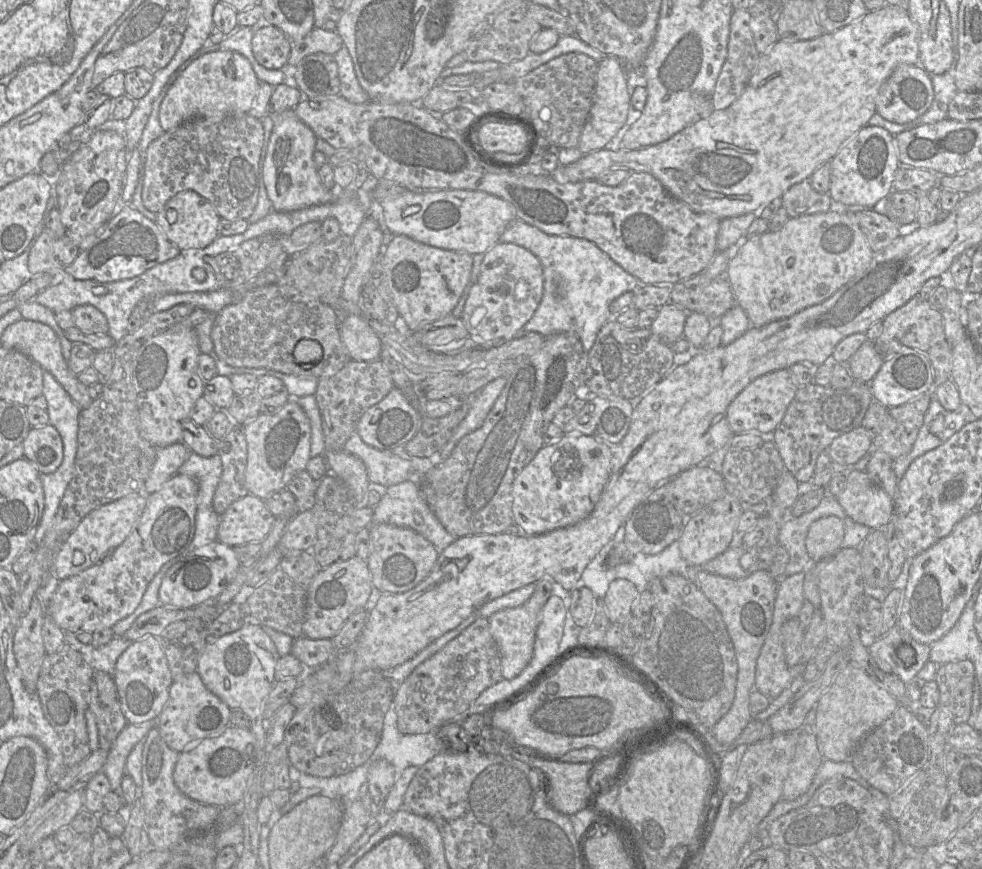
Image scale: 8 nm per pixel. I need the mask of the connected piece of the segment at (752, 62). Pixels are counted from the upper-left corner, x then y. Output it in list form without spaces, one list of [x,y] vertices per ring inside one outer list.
[[[747,9],[734,10],[730,20],[730,34],[727,58],[717,78],[712,94],[713,109],[724,110],[734,103],[747,87],[760,60],[752,31],[750,29],[751,13]]]

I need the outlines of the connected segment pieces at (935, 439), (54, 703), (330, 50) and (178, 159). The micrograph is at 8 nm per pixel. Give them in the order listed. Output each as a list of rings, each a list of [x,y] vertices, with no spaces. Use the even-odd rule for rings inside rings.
[[[932,396],[911,450],[893,463],[893,471],[897,480],[903,477],[909,465],[916,458],[942,445],[965,423],[961,408],[957,411],[948,411]]]
[[[64,643],[57,652],[45,656],[38,677],[36,693],[44,716],[57,732],[62,743],[66,770],[91,755],[85,712],[89,708],[89,693],[94,669],[83,656]]]
[[[313,28],[304,38],[292,41],[287,71],[295,68],[308,55],[322,52],[335,55],[344,46],[343,40],[336,31]]]
[[[234,114],[220,122],[194,118],[165,131],[149,144],[143,156],[143,205],[151,212],[159,212],[176,194],[191,190],[208,200],[221,219],[248,220],[257,205],[263,180],[263,143],[263,125],[249,114]]]

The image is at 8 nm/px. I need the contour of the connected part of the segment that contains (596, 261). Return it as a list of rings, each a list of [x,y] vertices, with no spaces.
[[[519,219],[510,223],[499,242],[514,243],[526,248],[540,260],[543,267],[543,296],[523,329],[543,336],[551,335],[555,328],[552,324],[553,318],[568,318],[569,308],[574,332],[586,353],[594,345],[602,326],[613,317],[609,310],[611,302],[628,291],[634,291],[639,285],[648,285],[640,284],[635,276],[593,242],[572,236],[550,235]]]

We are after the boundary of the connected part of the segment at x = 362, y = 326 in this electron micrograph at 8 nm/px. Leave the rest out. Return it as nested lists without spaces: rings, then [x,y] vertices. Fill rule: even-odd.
[[[363,315],[342,318],[341,340],[350,360],[373,361],[380,357],[381,341]]]

